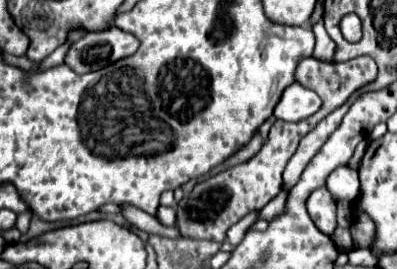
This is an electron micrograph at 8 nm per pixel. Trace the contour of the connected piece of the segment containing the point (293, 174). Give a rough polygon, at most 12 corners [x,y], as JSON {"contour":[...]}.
{"contour":[[358,95],[318,123],[300,141],[284,169],[284,189],[298,183],[302,171],[338,129]]}

